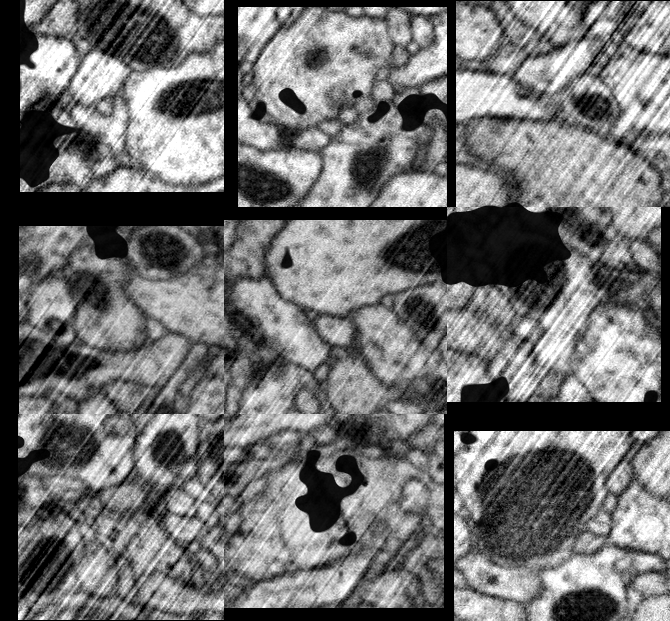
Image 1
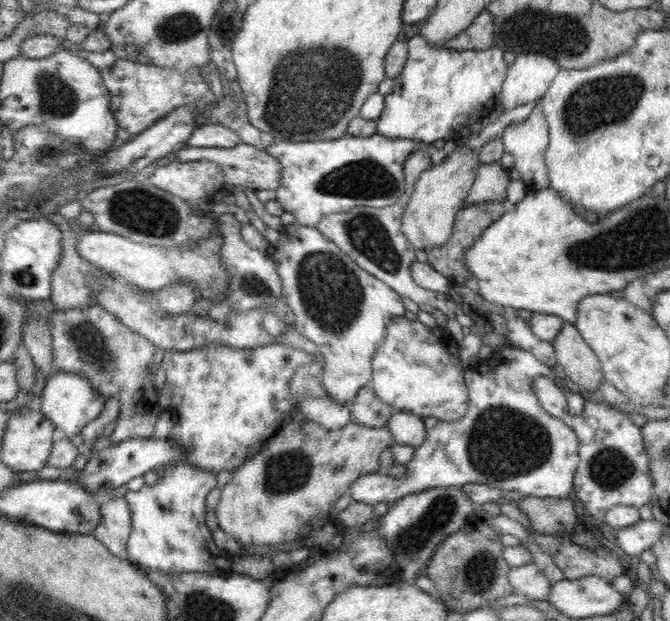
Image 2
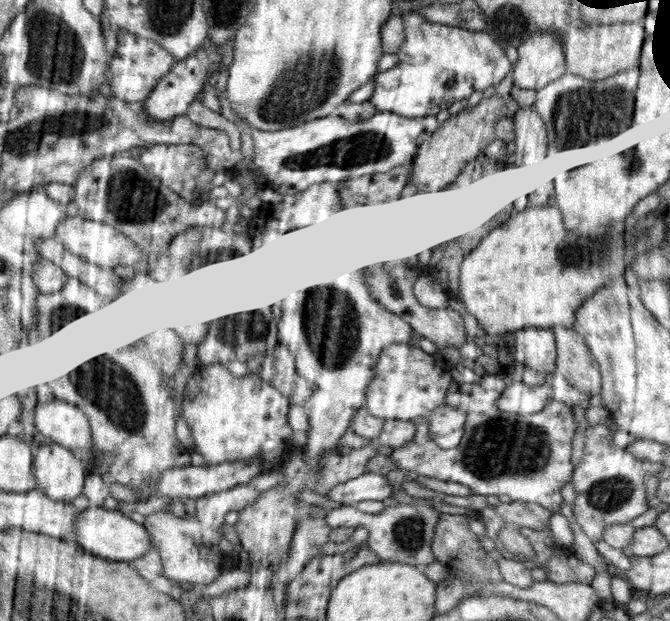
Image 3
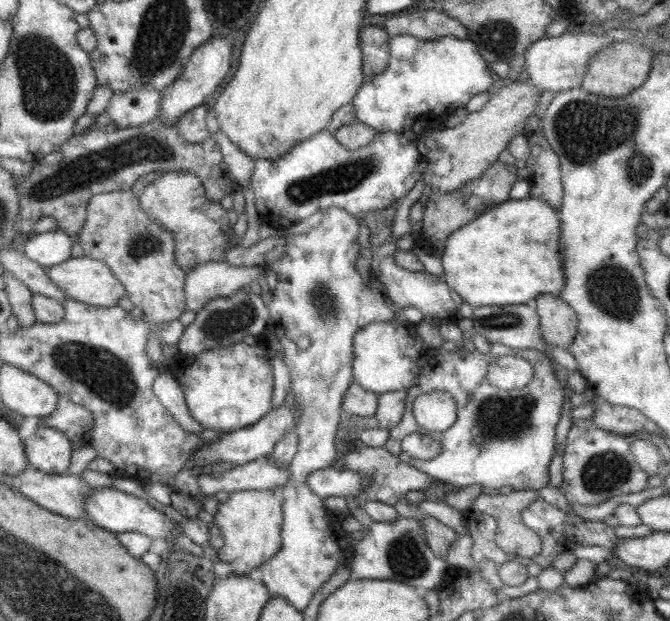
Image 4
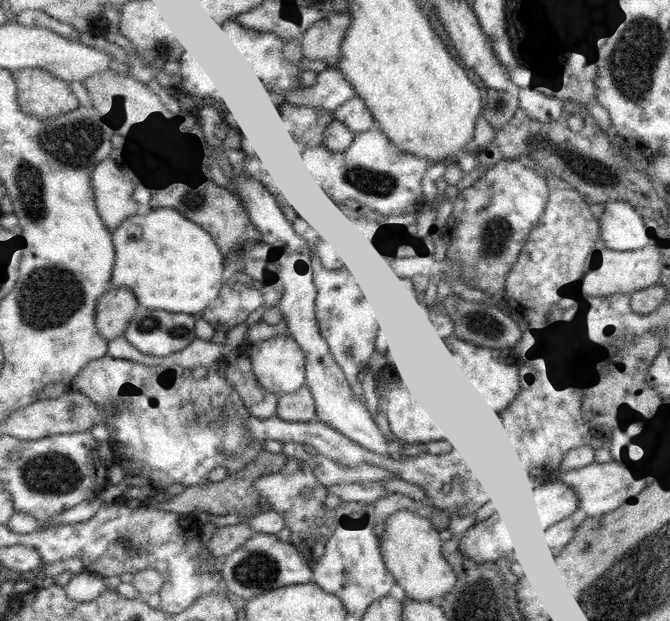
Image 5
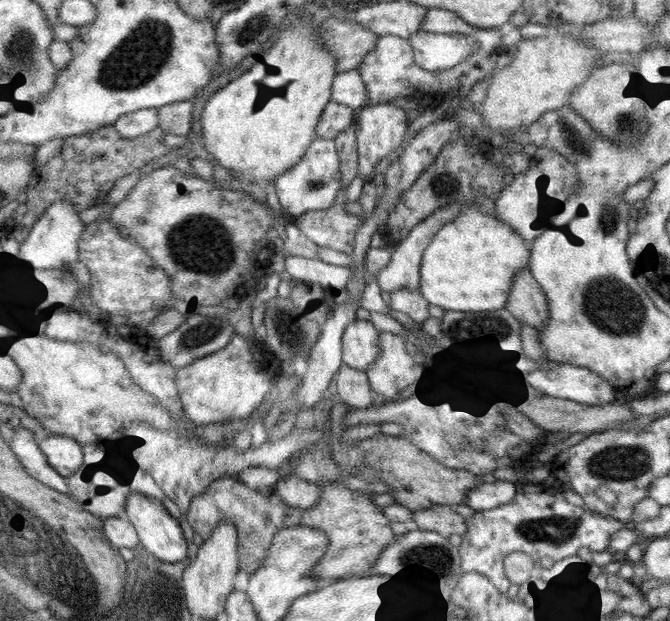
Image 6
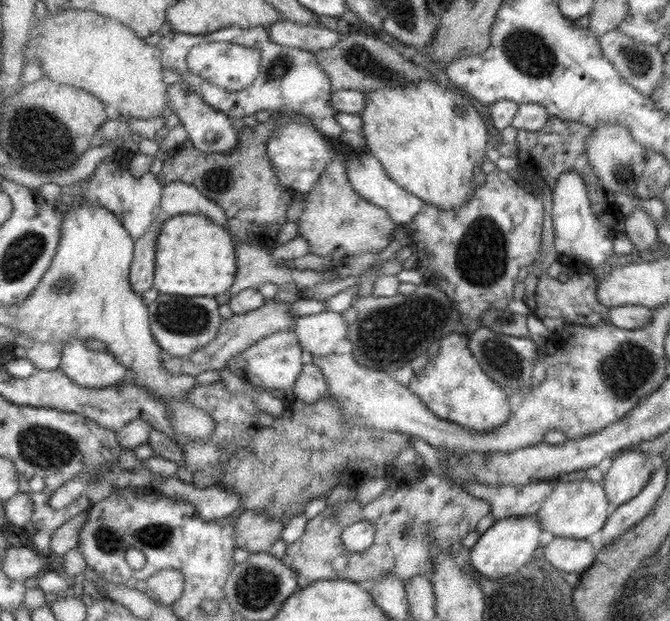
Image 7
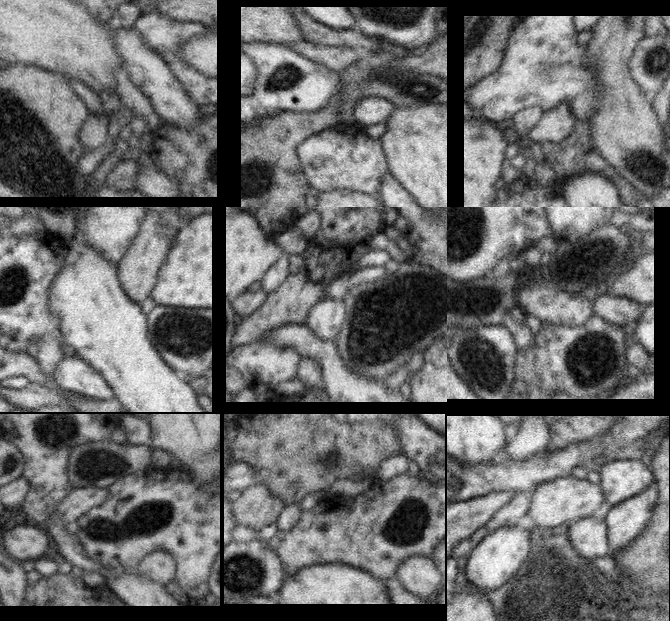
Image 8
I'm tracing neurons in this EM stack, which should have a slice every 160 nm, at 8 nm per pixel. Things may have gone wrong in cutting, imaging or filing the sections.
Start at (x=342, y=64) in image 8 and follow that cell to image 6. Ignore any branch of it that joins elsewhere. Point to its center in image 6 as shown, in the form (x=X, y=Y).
(x=403, y=19)

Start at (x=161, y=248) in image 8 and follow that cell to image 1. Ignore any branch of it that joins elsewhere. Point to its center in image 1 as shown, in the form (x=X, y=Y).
(x=353, y=391)

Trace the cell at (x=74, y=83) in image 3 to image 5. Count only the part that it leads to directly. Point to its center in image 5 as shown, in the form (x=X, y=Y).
(x=634, y=81)

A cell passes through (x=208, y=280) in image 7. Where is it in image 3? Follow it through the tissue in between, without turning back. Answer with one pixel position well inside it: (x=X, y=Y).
(x=529, y=269)

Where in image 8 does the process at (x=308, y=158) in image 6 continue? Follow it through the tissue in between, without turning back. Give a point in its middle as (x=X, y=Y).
(x=397, y=201)

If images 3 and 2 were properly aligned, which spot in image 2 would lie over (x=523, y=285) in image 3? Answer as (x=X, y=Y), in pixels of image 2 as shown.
(x=519, y=276)

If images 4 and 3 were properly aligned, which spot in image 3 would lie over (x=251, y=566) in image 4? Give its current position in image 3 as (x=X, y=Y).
(x=255, y=584)

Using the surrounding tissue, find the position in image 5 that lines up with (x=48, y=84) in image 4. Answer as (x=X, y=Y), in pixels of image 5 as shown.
(x=628, y=79)

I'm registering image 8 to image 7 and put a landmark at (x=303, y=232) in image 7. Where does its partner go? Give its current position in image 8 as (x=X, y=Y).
(x=312, y=214)

